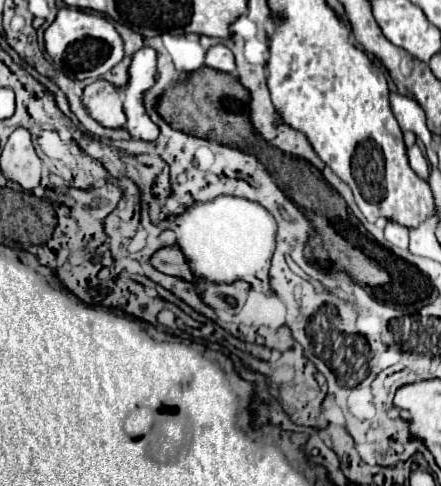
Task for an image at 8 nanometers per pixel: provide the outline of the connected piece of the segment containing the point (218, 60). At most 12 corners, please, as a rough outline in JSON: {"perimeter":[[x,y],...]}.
{"perimeter":[[224,44],[206,54],[206,66],[234,72],[236,62]]}

